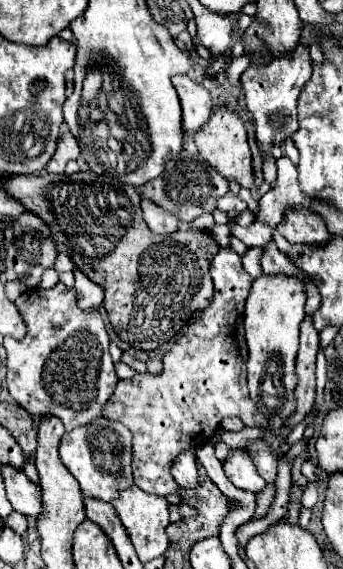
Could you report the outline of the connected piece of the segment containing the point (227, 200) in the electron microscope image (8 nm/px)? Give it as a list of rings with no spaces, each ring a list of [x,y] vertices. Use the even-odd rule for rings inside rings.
[[[228,192],[224,198],[220,198],[218,208],[220,208],[220,210],[224,210],[224,212],[228,212],[230,222],[234,222],[234,220],[236,220],[236,216],[238,216],[240,212],[244,212],[244,210],[246,210],[246,202],[244,202],[244,200],[240,200],[238,196],[234,196],[232,192]]]

